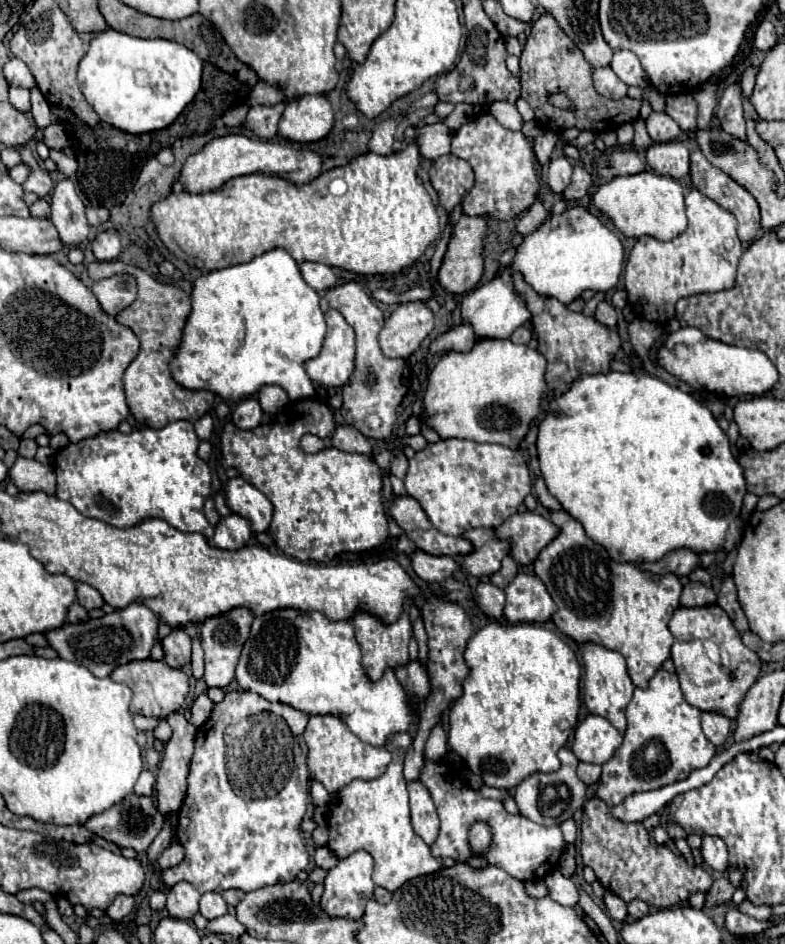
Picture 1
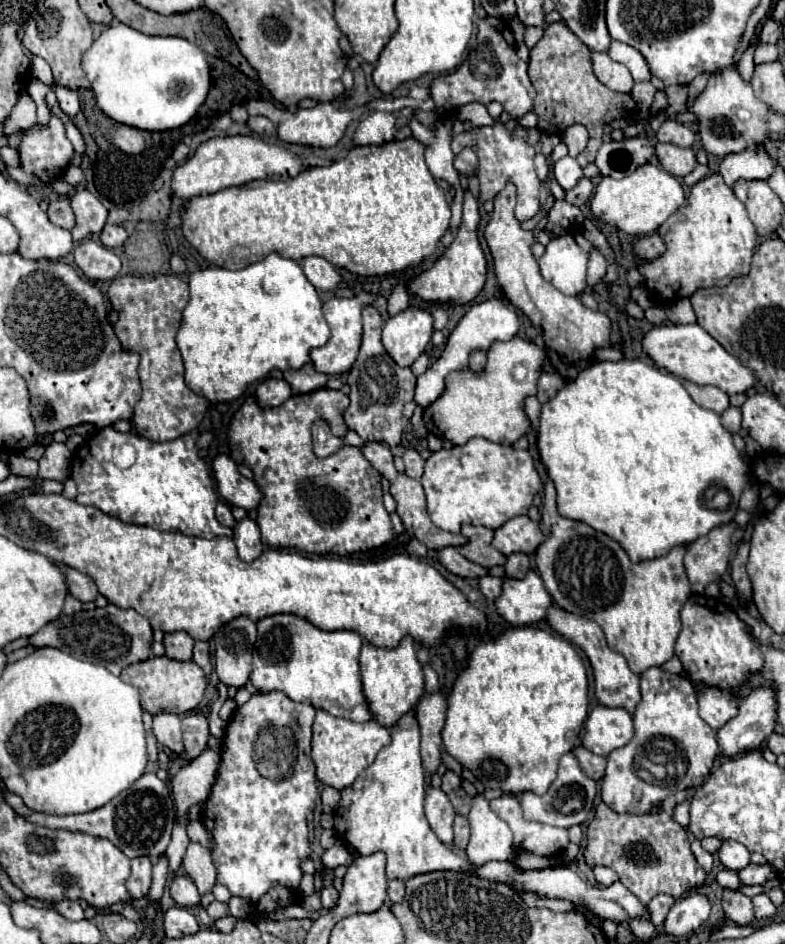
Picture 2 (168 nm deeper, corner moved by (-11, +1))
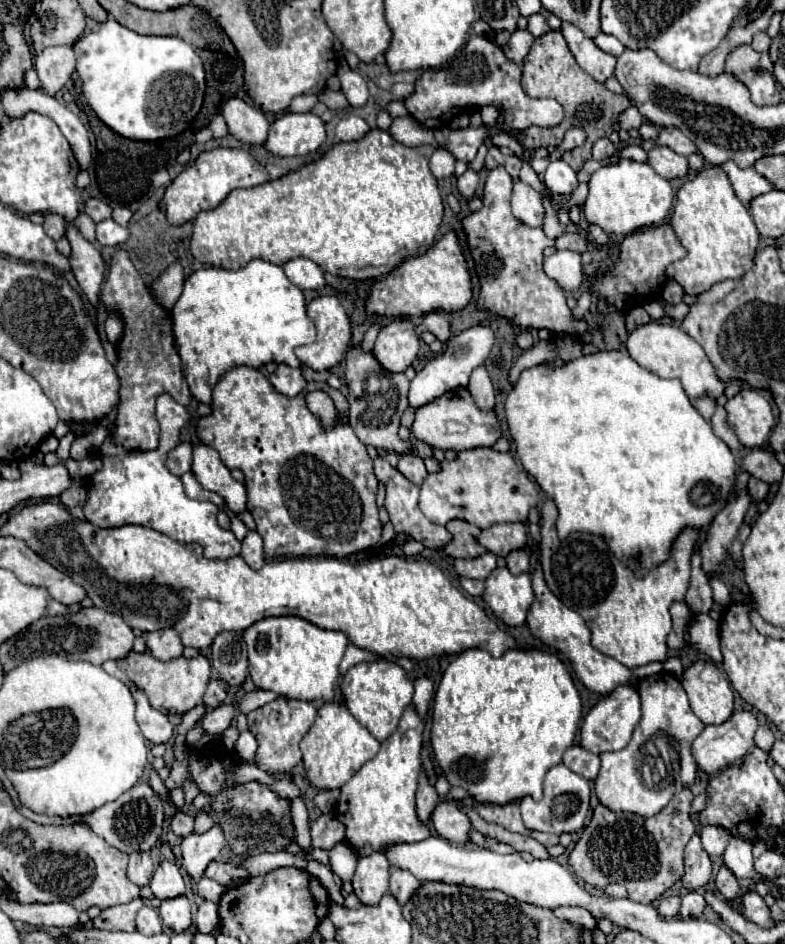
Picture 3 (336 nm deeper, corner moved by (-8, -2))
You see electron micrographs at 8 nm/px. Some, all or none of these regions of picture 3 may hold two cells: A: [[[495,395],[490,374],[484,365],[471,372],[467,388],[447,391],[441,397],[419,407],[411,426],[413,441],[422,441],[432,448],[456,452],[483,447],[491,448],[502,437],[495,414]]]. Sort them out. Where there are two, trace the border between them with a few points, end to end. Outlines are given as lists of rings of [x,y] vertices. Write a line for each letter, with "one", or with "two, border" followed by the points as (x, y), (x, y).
A: two, border (467, 388), (473, 401), (478, 406), (485, 410), (493, 410)

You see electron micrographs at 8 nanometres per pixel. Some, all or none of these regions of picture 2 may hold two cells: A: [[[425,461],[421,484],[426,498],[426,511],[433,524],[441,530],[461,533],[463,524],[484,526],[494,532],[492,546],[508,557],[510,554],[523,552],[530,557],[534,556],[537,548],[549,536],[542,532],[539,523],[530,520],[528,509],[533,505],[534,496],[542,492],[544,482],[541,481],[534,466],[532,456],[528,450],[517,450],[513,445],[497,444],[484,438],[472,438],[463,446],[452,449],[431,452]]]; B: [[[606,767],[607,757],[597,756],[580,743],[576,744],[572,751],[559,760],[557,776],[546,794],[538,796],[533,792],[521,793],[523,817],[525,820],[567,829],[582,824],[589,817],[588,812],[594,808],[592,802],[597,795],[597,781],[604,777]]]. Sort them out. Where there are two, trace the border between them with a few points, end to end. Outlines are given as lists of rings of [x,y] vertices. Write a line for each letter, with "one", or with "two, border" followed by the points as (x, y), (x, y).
A: two, border (526, 515), (515, 515), (492, 530)
B: two, border (571, 751), (577, 759), (579, 767), (596, 781)

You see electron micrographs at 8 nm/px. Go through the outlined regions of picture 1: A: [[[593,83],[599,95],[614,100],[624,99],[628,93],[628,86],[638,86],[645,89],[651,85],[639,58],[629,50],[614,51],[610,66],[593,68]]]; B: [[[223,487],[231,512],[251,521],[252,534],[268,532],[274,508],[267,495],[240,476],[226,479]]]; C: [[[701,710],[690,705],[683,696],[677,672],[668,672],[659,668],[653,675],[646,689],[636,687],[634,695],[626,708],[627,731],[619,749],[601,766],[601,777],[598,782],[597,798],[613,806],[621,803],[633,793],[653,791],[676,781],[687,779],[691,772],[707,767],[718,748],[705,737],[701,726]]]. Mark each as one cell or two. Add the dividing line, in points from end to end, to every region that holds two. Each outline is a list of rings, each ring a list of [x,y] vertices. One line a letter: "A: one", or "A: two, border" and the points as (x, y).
A: two, border (610, 65), (610, 68), (628, 85)
B: one
C: one

